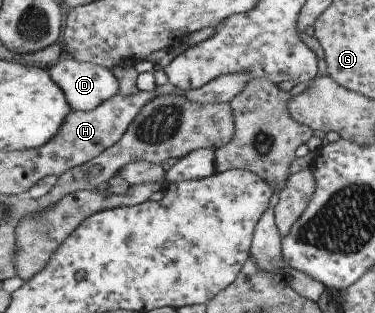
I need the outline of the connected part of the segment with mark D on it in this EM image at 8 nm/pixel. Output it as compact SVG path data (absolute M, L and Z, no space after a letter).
M60 59L46 71L72 110L94 109L117 94L117 81L111 70L96 64Z

